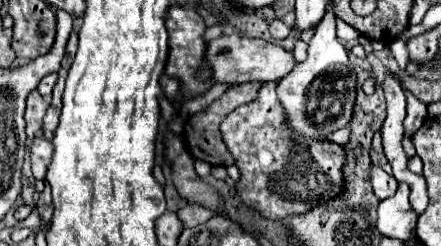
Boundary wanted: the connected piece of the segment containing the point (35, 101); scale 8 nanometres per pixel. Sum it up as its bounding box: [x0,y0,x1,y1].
[26,91,48,139]

